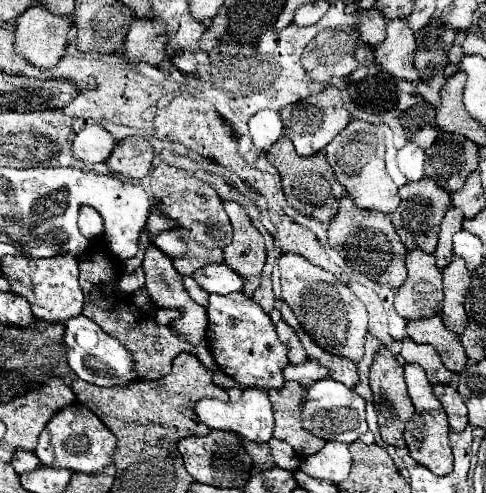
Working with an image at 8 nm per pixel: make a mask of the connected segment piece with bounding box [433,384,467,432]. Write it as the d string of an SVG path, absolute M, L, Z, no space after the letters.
M433 386L433 394L437 396L437 400L443 404L447 418L449 418L449 428L453 432L463 432L467 426L467 408L459 396L459 392L455 390L455 386Z

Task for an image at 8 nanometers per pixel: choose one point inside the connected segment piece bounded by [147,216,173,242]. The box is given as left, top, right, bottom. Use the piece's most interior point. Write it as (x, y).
(155, 225)

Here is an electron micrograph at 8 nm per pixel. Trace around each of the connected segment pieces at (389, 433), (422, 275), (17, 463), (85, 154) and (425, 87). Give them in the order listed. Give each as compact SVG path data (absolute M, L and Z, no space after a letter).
M381 348L371 364L369 372L369 382L371 382L371 392L373 392L373 402L375 402L375 412L377 412L377 422L379 422L379 432L383 442L395 446L395 448L407 448L403 440L403 430L405 422L409 422L415 414L415 408L407 396L407 386L403 380L403 368L395 360L395 356L387 350Z
M409 252L407 280L395 294L395 310L405 320L433 318L443 306L441 270L435 268L435 256L425 252Z
M19 452L15 458L13 458L13 468L17 470L17 474L25 474L25 472L31 472L31 470L37 470L41 468L39 464L39 458L33 454L33 452Z
M87 126L81 130L71 146L71 154L75 160L81 160L85 166L105 162L115 146L113 136L101 126Z
M437 72L433 78L429 78L427 82L417 82L417 94L423 96L433 108L439 108L439 90L445 84L445 76L443 72Z

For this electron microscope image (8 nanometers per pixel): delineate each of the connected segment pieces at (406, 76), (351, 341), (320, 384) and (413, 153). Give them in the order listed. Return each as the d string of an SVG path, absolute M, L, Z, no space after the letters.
M389 20L387 38L379 48L375 48L375 64L381 66L389 76L403 80L419 80L417 70L413 68L415 54L415 36L407 28L407 20Z
M283 254L279 258L279 274L281 274L281 300L285 300L303 330L311 336L319 348L331 352L335 356L343 356L351 362L363 360L363 342L367 334L367 310L355 294L341 284L331 272L309 264L303 256Z
M323 378L307 386L307 394L299 404L299 412L301 412L301 426L323 440L337 440L337 442L351 444L359 440L361 434L367 432L365 400L357 396L353 390L349 390L347 386L331 378Z
M415 144L403 146L397 154L397 166L407 180L423 178L423 160L425 160L425 152Z

